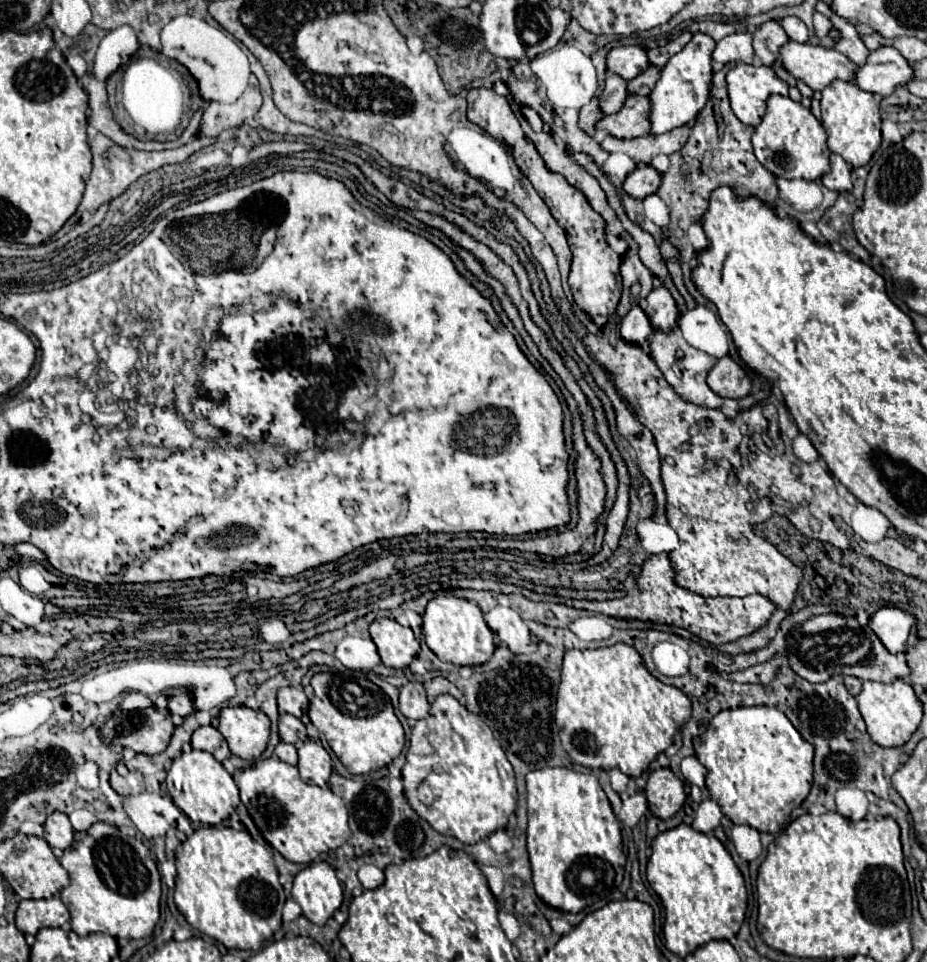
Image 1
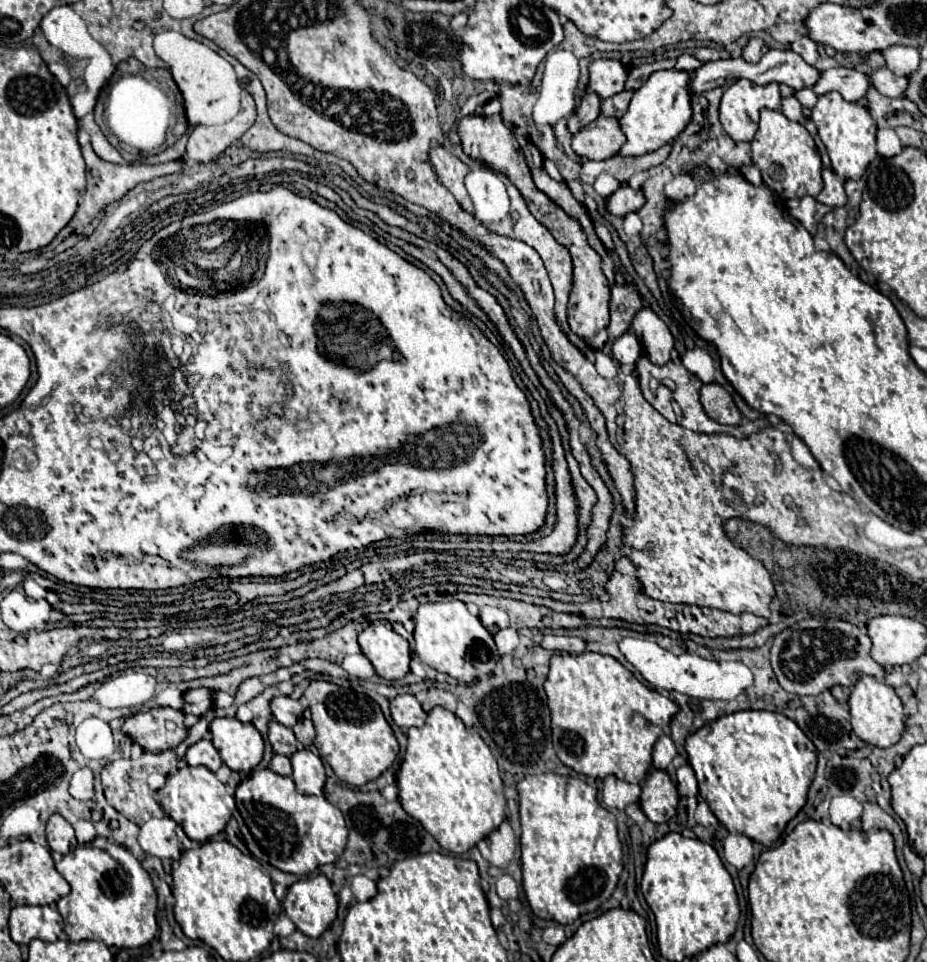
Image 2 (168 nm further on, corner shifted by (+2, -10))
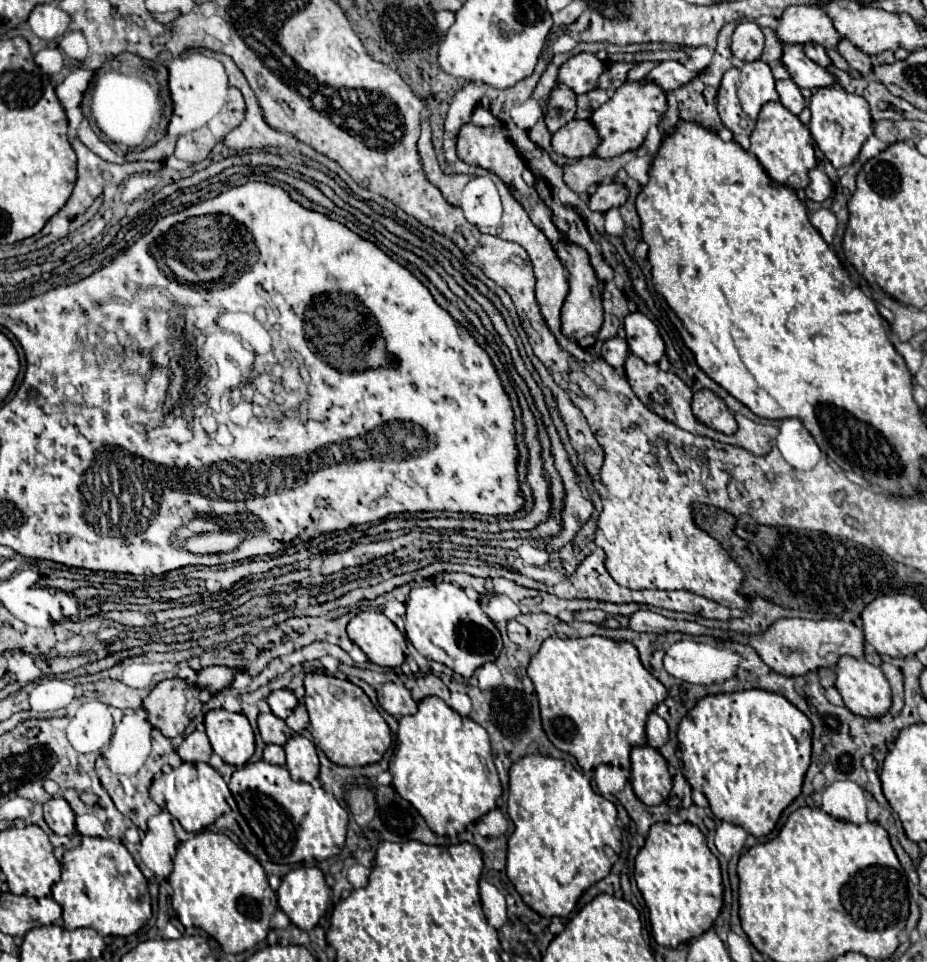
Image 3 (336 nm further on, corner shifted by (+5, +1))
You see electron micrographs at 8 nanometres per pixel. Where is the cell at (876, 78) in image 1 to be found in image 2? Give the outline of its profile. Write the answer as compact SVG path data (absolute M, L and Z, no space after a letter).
M836 67L820 71L820 79L816 81L816 87L812 87L812 91L816 95L838 91L846 101L856 103L866 95L868 87L870 77L866 73L860 73L850 67Z

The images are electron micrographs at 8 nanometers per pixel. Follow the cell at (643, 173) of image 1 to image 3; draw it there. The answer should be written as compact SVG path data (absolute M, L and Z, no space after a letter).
M617 182L599 184L597 192L591 194L591 198L589 198L589 208L597 210L597 212L607 212L611 208L625 204L627 196L629 196L629 190L625 184L617 184Z

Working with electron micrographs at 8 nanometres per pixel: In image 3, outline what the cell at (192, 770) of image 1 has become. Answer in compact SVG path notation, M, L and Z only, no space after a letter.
M183 762L179 768L173 768L169 773L166 773L166 768L162 768L162 776L154 779L150 788L152 800L163 810L171 812L187 832L201 832L221 814L229 812L229 804L223 794L223 778L205 762Z

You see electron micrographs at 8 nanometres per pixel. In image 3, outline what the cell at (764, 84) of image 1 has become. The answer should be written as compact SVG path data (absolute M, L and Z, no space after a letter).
M755 60L755 62L745 64L743 68L731 68L725 72L721 86L719 86L719 94L717 94L717 110L719 110L721 122L735 136L751 136L759 110L769 100L779 100L771 68L763 60Z

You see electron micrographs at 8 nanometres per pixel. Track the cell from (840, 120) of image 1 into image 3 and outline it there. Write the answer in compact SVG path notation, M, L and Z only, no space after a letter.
M841 86L831 88L817 88L811 98L811 122L809 130L815 138L817 146L825 154L825 158L837 168L847 168L859 156L863 142L873 134L873 118L871 118L869 104L855 94L845 92Z

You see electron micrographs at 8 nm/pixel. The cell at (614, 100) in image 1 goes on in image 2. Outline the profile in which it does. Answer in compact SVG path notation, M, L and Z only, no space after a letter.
M586 91L578 109L570 115L568 119L568 131L574 135L576 131L580 131L584 125L592 123L598 115L600 115L600 97L594 91Z

